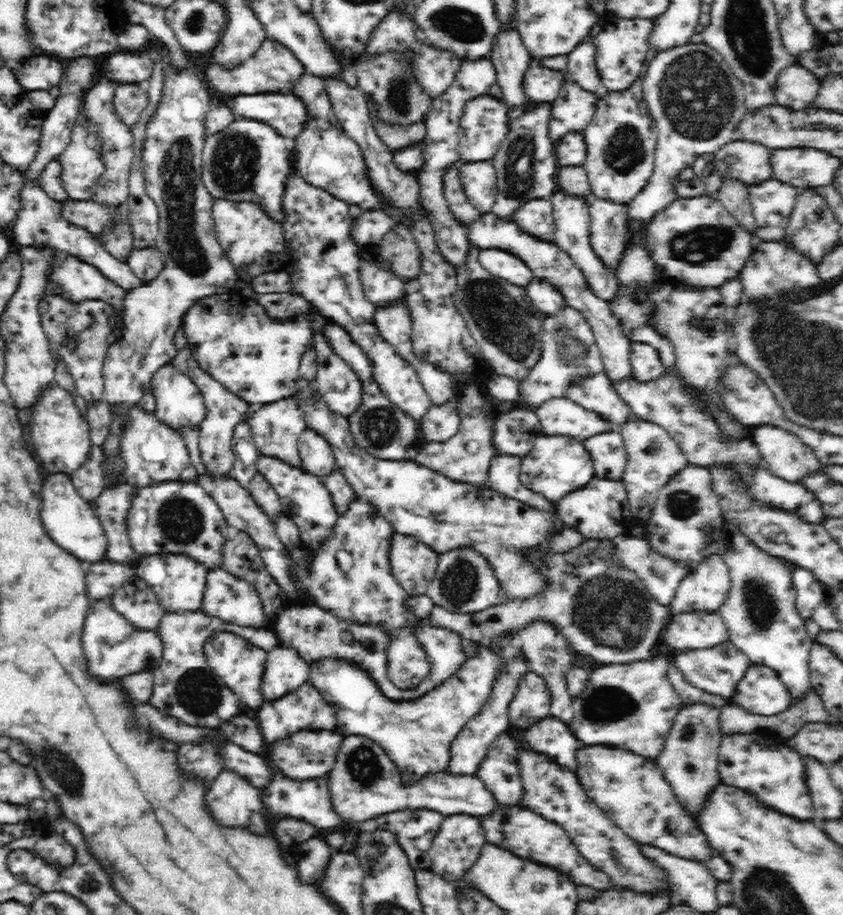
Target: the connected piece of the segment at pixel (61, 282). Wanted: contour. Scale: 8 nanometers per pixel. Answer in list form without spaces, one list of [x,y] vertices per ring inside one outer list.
[[[70,254],[63,255],[58,268],[53,272],[52,288],[56,285],[64,288],[65,296],[71,298],[72,300],[82,300],[82,298],[98,298],[109,302],[112,307],[115,309],[115,319],[112,324],[111,332],[109,335],[109,340],[111,342],[120,342],[121,338],[126,332],[125,329],[125,298],[127,295],[127,290],[118,286],[112,279],[107,277],[103,272],[100,272],[92,264],[88,264],[84,260],[80,260],[75,256]]]

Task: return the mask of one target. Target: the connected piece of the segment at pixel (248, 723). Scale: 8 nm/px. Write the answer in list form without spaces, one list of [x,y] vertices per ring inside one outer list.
[[[235,716],[222,723],[219,728],[224,729],[230,736],[230,743],[238,744],[248,752],[260,754],[266,746],[261,728],[256,724],[256,720],[250,720],[248,716]]]

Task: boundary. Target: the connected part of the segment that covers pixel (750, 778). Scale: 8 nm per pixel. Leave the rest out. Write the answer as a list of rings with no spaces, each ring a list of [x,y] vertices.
[[[767,729],[755,733],[730,732],[720,743],[718,756],[719,776],[729,784],[741,785],[762,796],[766,804],[772,804],[780,812],[794,818],[808,820],[814,818],[814,804],[810,798],[807,783],[807,759],[783,744],[770,744],[763,740]]]

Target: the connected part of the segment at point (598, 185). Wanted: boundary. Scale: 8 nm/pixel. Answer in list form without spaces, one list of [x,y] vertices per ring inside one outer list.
[[[639,83],[627,90],[604,91],[592,120],[581,130],[586,154],[582,162],[593,192],[610,200],[629,203],[646,184],[654,162],[657,127],[643,102]]]

